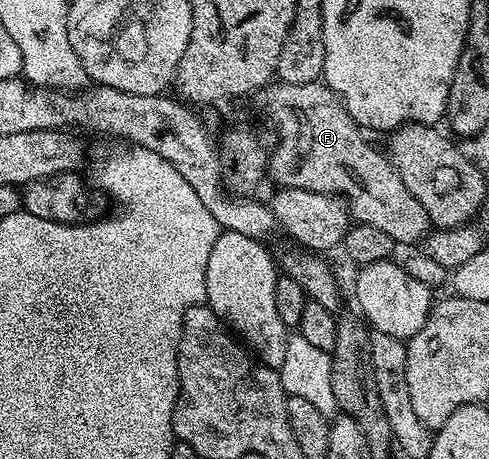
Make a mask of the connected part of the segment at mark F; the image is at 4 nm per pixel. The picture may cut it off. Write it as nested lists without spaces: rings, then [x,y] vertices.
[[[278,80],[276,83],[270,83],[260,90],[259,98],[261,97],[261,109],[265,112],[267,120],[273,124],[273,129],[277,132],[277,145],[272,146],[269,155],[269,171],[268,176],[274,177],[278,182],[278,186],[286,189],[302,189],[303,191],[315,191],[316,193],[328,193],[334,197],[344,199],[349,207],[350,218],[354,222],[362,225],[370,225],[371,227],[379,227],[379,231],[387,231],[387,235],[391,235],[391,239],[398,246],[413,245],[422,240],[430,232],[431,226],[427,219],[427,211],[423,211],[423,203],[419,203],[419,199],[415,199],[415,195],[411,195],[411,191],[407,191],[407,187],[403,184],[403,179],[399,179],[399,175],[394,171],[392,163],[389,162],[388,156],[384,152],[381,153],[364,137],[362,126],[355,123],[355,119],[347,111],[347,107],[337,98],[336,93],[329,90],[329,86],[321,81],[312,81],[311,83],[287,83],[286,81]]]

